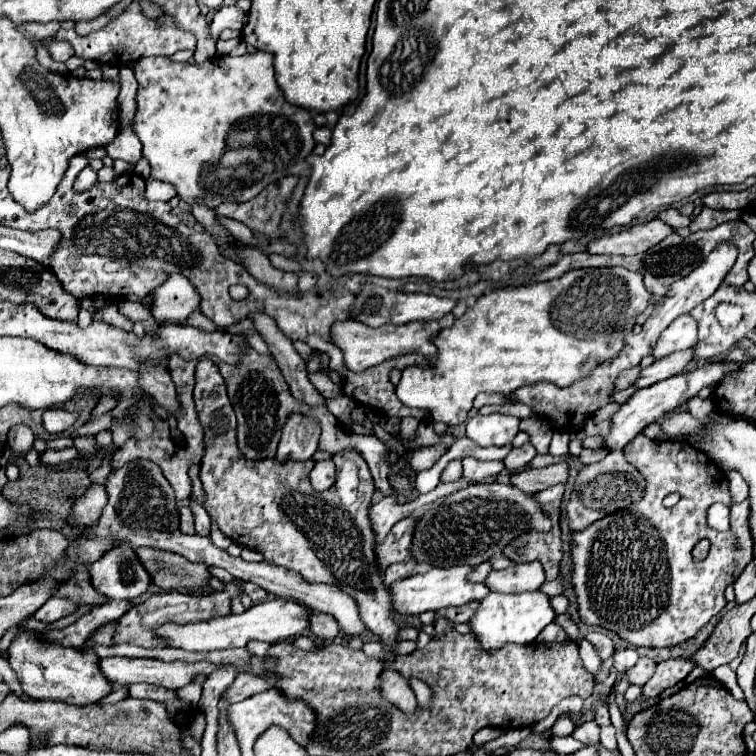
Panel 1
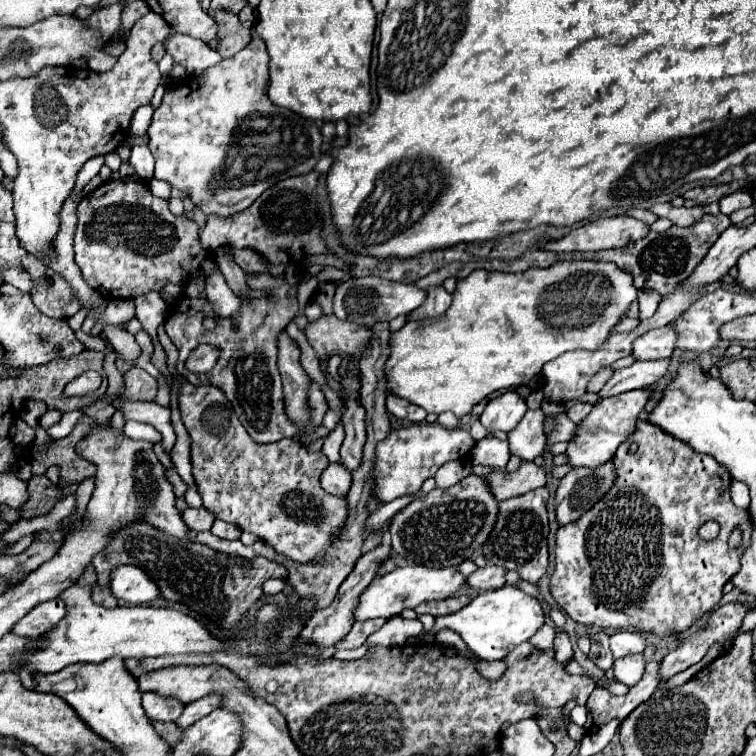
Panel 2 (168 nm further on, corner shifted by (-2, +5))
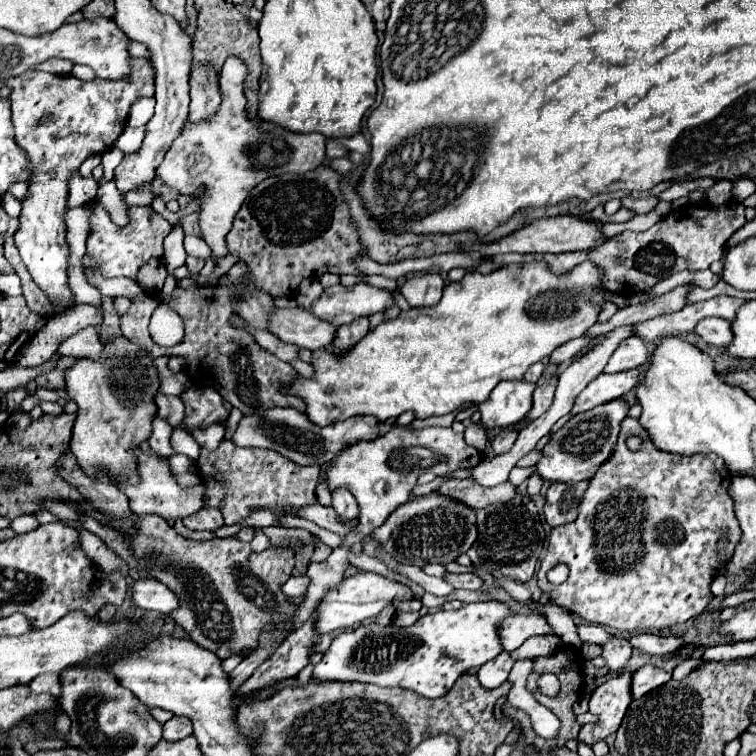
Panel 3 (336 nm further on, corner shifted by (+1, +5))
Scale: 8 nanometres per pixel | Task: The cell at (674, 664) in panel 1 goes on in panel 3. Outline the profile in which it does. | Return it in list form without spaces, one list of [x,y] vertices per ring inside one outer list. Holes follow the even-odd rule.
[[[623,673],[623,675],[607,679],[603,685],[599,685],[593,691],[593,697],[589,699],[589,711],[599,715],[601,721],[591,727],[583,725],[577,737],[579,743],[593,745],[619,729],[625,717],[625,711],[631,703],[629,681],[631,681],[631,673]]]

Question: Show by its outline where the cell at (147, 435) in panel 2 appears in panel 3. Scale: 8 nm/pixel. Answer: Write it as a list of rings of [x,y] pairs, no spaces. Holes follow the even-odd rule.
[[[159,417],[153,419],[153,433],[149,437],[151,449],[161,457],[171,457],[175,451],[171,447],[171,425]]]

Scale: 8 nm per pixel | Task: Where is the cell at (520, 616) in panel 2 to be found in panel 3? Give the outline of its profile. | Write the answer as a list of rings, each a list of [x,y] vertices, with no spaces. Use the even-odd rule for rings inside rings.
[[[467,603],[459,611],[439,611],[435,615],[421,617],[411,627],[397,627],[397,625],[361,625],[353,631],[339,633],[329,649],[325,651],[323,659],[315,665],[311,679],[313,681],[359,681],[359,683],[373,683],[381,687],[401,687],[413,693],[419,693],[429,699],[437,699],[445,695],[453,683],[469,669],[481,667],[483,663],[495,659],[501,653],[501,643],[497,637],[497,623],[509,615],[509,607],[505,603]]]

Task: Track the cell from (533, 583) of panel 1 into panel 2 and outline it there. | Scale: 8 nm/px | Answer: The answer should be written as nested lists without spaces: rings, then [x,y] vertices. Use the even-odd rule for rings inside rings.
[[[488,565],[482,569],[476,569],[470,577],[466,577],[466,583],[474,589],[484,589],[484,591],[492,591],[492,589],[500,589],[506,585],[506,569],[500,565]]]

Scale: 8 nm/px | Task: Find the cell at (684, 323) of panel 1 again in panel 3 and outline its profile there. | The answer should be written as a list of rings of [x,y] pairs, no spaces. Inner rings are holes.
[[[633,335],[617,347],[617,351],[611,355],[611,359],[603,371],[605,373],[621,373],[627,369],[637,369],[637,367],[645,365],[649,361],[649,357],[651,357],[649,347],[643,343],[643,339]]]

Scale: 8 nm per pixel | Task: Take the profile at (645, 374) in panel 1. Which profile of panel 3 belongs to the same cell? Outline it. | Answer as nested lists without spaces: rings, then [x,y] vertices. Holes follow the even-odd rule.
[[[631,369],[631,371],[621,371],[621,373],[601,373],[595,381],[591,381],[577,397],[575,407],[573,407],[573,415],[577,413],[585,413],[601,403],[609,403],[613,399],[619,399],[623,393],[627,393],[629,389],[633,389],[639,383],[639,371]]]

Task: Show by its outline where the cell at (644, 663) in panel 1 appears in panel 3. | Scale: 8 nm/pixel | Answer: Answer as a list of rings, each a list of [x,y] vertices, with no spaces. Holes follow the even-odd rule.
[[[613,637],[613,641],[603,643],[603,657],[607,665],[611,667],[611,675],[617,675],[617,669],[621,669],[631,659],[633,647],[619,637]]]

